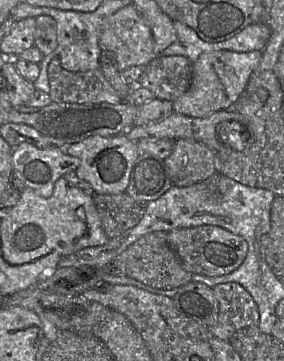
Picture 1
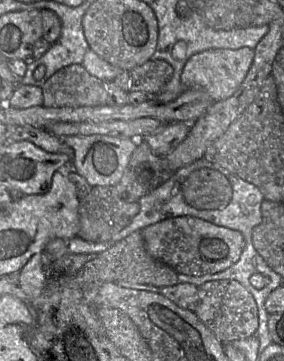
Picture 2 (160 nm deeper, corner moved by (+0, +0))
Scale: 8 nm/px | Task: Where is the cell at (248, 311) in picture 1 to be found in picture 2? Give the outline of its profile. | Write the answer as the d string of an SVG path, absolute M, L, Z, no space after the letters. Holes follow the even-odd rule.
M236 280L207 281L198 288L194 313L221 343L252 336L258 328L257 306L252 295Z

